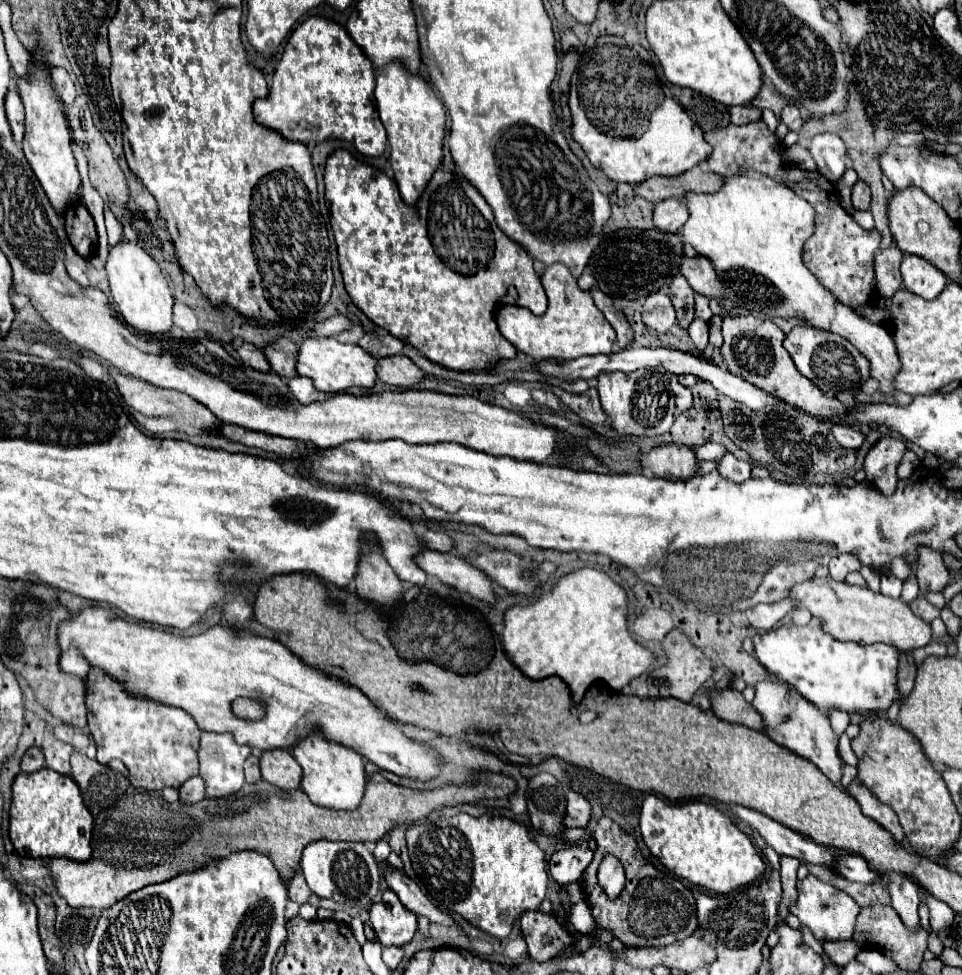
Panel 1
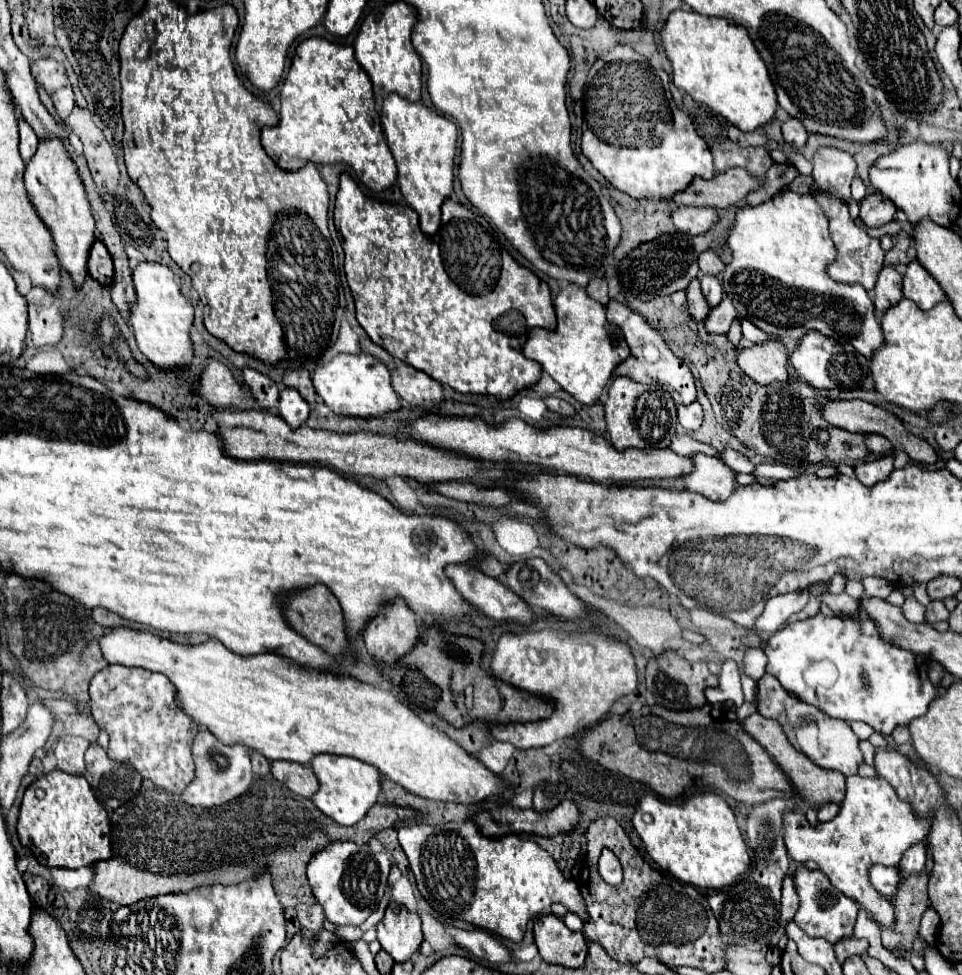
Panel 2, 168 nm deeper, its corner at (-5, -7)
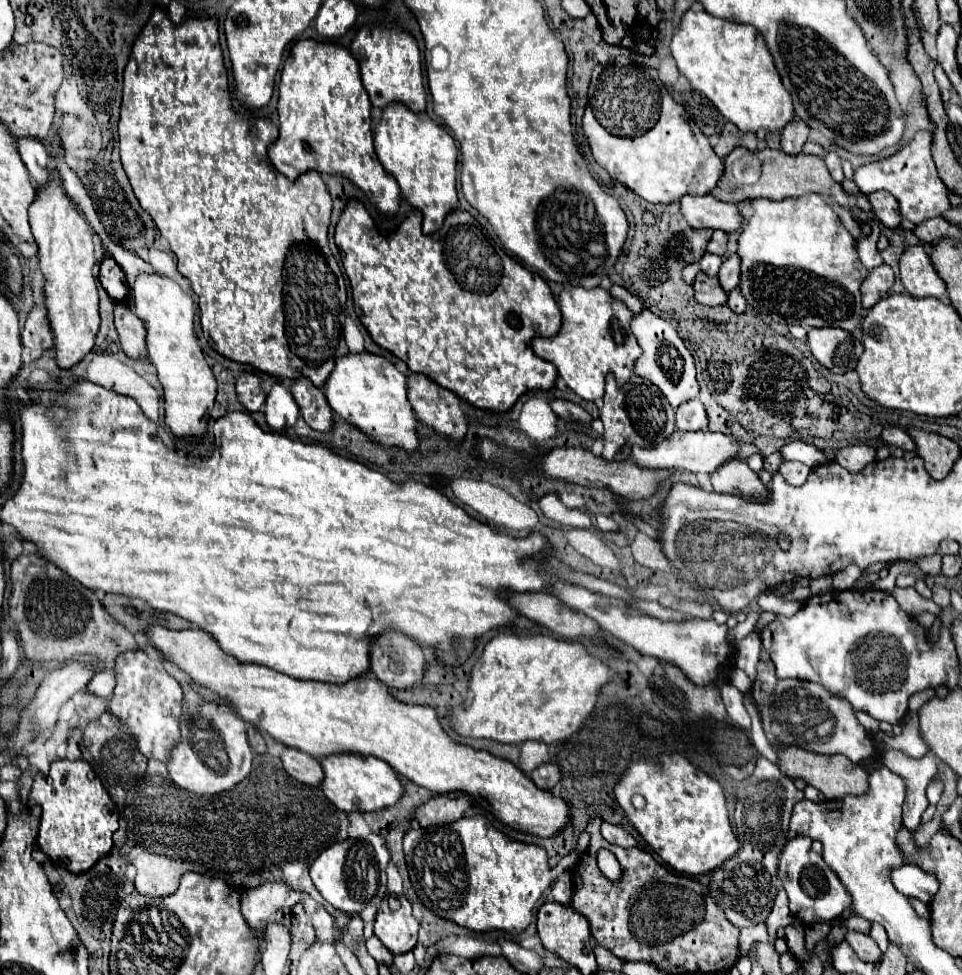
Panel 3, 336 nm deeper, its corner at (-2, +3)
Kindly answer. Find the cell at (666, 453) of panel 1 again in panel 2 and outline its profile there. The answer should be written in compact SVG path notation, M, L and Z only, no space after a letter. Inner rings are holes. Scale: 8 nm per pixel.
M693 454L691 458L693 458L693 470L681 476L687 484L687 490L703 494L713 500L729 498L733 486L737 486L735 472L715 456Z

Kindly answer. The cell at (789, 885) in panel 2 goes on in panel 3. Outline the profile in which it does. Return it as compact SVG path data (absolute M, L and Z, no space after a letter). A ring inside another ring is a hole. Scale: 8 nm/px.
M778 890L774 906L772 906L772 912L766 918L766 928L768 928L768 936L770 936L768 942L774 944L776 942L776 930L782 928L782 926L788 926L788 924L792 924L792 916L790 916L790 910L788 910L786 892Z

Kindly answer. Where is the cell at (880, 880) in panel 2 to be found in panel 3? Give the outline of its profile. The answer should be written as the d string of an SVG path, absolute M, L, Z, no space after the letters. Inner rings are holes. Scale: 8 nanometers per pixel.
M904 864L896 868L890 876L896 890L908 898L918 898L928 904L938 892L938 878L928 872L922 872L920 866Z

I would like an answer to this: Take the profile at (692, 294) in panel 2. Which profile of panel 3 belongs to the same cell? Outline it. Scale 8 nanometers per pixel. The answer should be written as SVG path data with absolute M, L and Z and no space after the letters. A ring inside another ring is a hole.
M704 272L696 276L694 292L696 292L696 300L704 306L722 306L728 300L728 294L724 292L718 276L708 276Z

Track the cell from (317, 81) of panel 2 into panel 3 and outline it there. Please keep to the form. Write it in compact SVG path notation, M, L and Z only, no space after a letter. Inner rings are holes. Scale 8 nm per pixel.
M300 40L292 46L290 56L282 68L280 80L280 98L278 98L278 116L280 116L280 136L270 148L272 164L288 178L296 180L304 172L320 172L320 174L336 174L350 180L358 186L368 200L376 206L384 216L394 216L400 206L400 188L394 178L386 174L382 164L374 152L372 140L372 120L370 120L370 100L368 92L360 80L360 68L356 58L342 46L336 44L320 44L314 40Z

